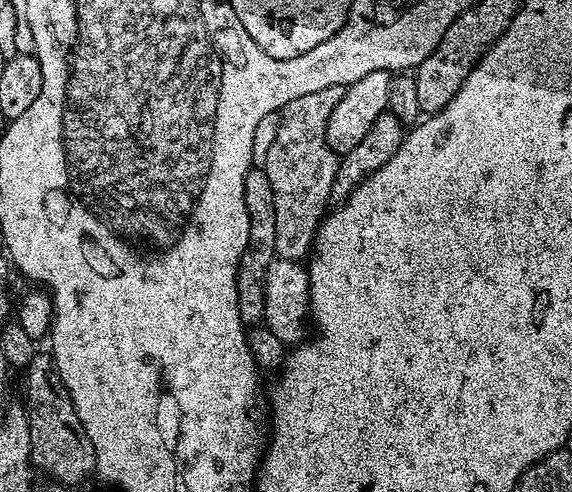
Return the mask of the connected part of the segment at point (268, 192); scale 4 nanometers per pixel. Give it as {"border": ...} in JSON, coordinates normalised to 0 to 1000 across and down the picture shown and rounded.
{"border":[[[442,341],[428,358],[428,423],[435,423],[435,480],[439,494],[428,504],[414,559],[414,614],[427,657],[434,665],[448,665],[460,654],[463,634],[463,569],[470,553],[470,537],[479,533],[481,474],[484,472],[484,439],[477,423],[477,374],[470,374],[470,358],[458,341]]]}

